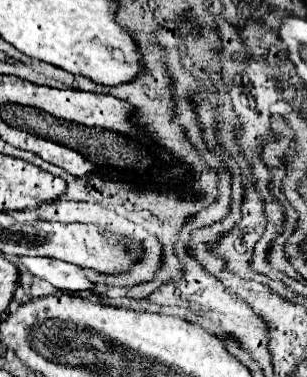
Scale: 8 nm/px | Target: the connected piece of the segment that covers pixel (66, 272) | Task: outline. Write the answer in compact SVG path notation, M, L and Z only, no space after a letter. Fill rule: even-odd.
M17 257L17 261L25 265L33 275L49 281L57 289L81 291L91 289L93 285L93 281L85 275L83 269L69 265L65 261L57 261L51 257Z

